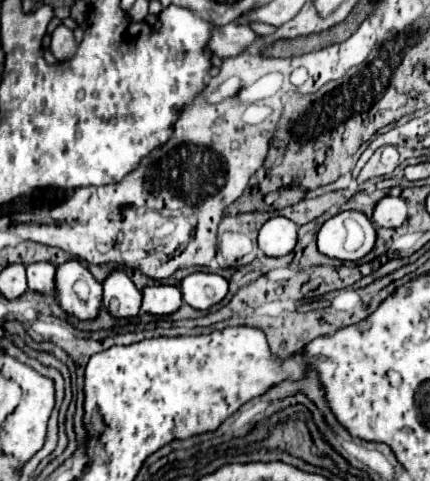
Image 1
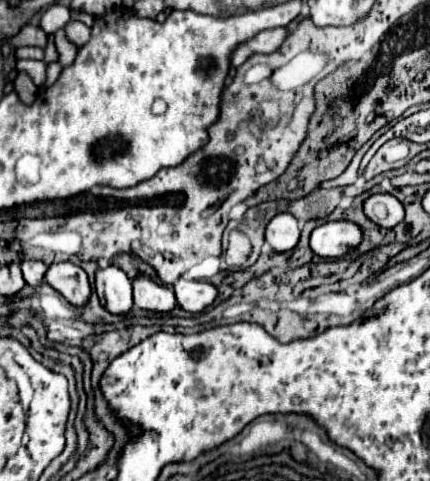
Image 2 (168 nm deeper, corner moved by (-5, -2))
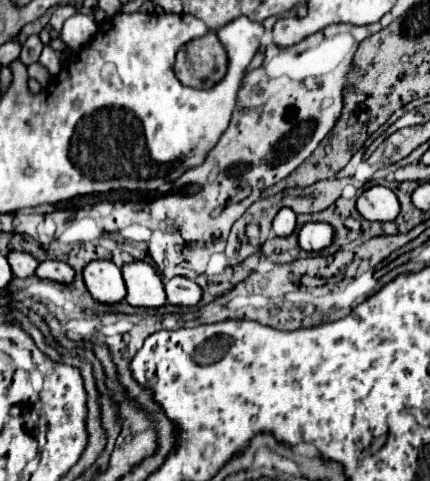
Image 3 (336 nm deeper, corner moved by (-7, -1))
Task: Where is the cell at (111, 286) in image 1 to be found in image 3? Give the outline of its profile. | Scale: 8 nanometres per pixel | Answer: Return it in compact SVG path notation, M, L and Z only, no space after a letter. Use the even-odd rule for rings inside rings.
M90 261L82 271L86 289L100 303L124 301L126 285L120 277L120 269L112 261Z

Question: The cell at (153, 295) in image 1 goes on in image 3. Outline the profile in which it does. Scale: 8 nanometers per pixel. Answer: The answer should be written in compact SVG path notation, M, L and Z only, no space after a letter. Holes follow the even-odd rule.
M134 261L122 265L122 277L126 283L126 303L132 307L162 307L166 293L156 271L144 263Z

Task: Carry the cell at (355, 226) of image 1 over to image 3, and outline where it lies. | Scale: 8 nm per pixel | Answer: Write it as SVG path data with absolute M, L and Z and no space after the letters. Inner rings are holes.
M306 223L298 231L298 245L304 251L320 251L332 243L334 229L328 223Z

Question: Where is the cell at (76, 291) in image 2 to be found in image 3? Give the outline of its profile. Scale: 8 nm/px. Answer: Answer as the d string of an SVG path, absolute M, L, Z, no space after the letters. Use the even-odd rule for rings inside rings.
M42 261L36 267L36 273L40 279L52 279L58 283L72 283L74 281L74 269L64 261Z

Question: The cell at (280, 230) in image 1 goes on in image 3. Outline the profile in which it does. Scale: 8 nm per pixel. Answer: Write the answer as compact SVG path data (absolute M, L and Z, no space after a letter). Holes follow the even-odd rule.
M282 207L278 211L278 215L274 217L274 223L272 223L272 231L278 235L278 237L288 237L296 227L296 213L290 209L290 207Z

